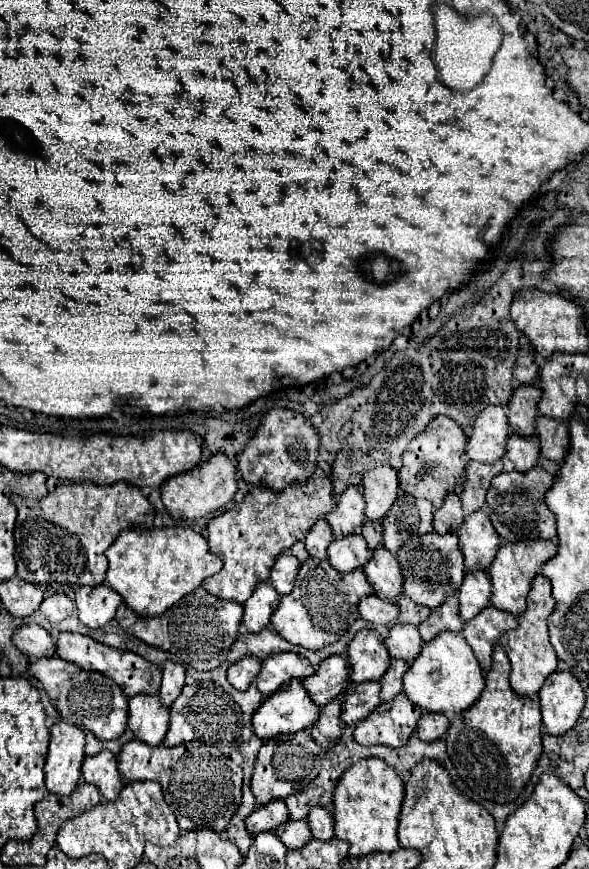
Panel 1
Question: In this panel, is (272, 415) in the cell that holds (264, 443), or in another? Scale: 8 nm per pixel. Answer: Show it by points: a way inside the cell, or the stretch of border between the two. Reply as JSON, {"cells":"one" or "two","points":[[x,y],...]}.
{"cells":"one","points":[[262,440]]}

